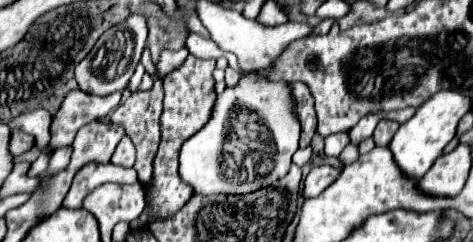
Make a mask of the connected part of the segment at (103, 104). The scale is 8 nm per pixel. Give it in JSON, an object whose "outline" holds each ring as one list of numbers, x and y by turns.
{"outline":[[80,89,68,91,68,95,62,101,60,111,54,115,50,145,54,149,70,145,74,141,76,129,80,129,88,121,108,115,112,109,116,109,120,103,120,95,122,93,98,97,98,95,88,95]]}

